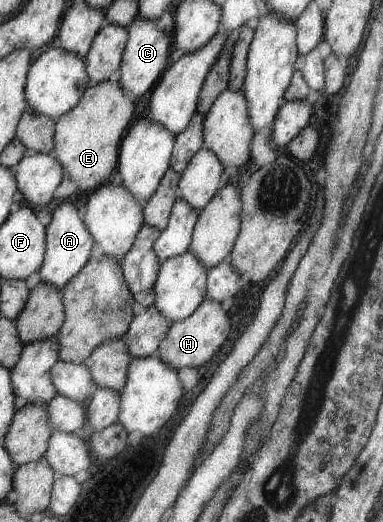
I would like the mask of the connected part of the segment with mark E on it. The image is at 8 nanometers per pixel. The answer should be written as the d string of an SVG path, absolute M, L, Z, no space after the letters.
M107 80L90 86L78 105L63 114L55 124L54 156L63 164L71 179L77 180L80 190L94 191L100 182L108 180L119 165L120 140L134 118L134 102L118 80Z

